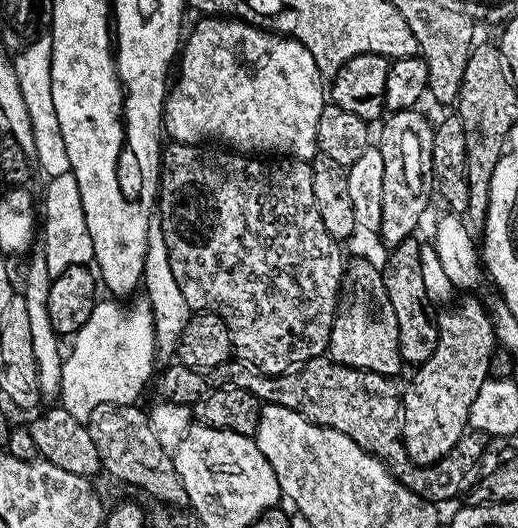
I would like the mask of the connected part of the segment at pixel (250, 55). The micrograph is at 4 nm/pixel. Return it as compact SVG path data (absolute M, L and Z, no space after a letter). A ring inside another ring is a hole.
M201 17L194 25L193 32L186 34L183 46L179 51L179 67L181 72L177 75L177 84L170 86L163 108L163 131L170 140L179 143L204 144L205 139L218 139L218 144L229 149L236 149L241 153L252 153L257 157L288 157L289 159L300 159L302 161L312 160L318 154L317 149L317 126L319 125L319 113L323 113L327 102L327 91L321 88L323 76L320 69L315 65L315 57L307 53L307 49L299 41L289 38L287 35L275 35L272 31L265 31L262 27L253 27L242 19L231 19L228 17Z

